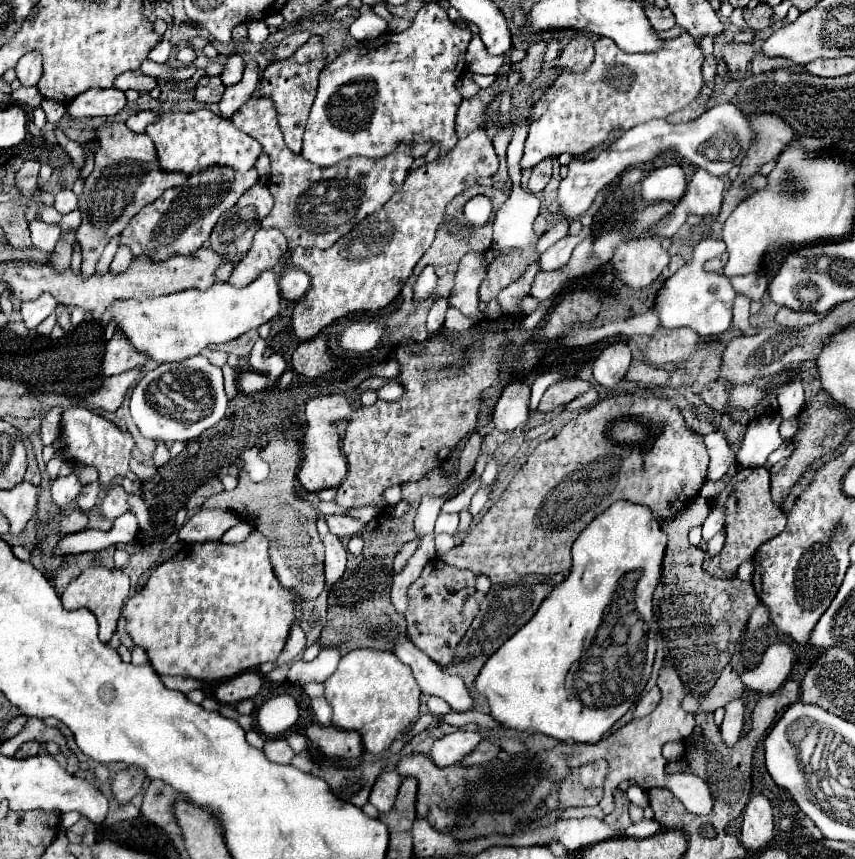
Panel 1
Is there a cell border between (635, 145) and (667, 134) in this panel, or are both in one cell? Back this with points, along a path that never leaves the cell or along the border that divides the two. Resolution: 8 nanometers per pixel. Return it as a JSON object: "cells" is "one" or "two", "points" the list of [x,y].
{"cells":"one","points":[[649,129]]}

